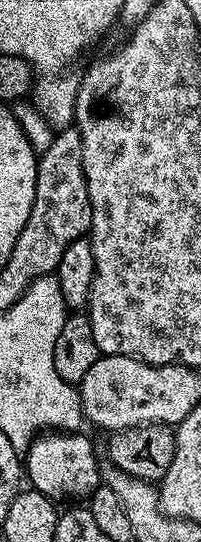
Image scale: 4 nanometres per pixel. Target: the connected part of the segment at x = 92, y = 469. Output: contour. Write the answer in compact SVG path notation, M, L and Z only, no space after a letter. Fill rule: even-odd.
M43 432L32 441L25 451L25 478L30 489L41 492L46 498L90 499L91 493L101 484L101 458L95 455L95 446L83 432Z

